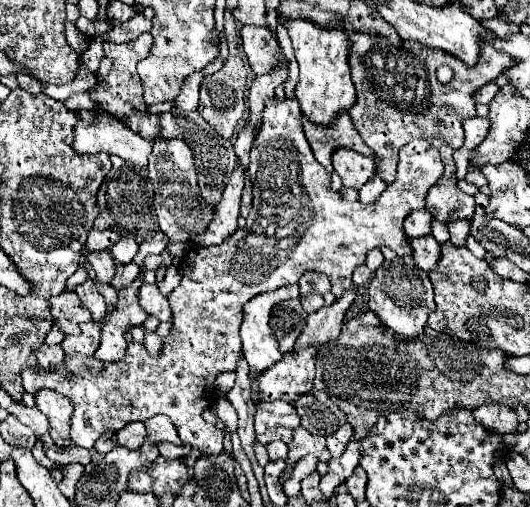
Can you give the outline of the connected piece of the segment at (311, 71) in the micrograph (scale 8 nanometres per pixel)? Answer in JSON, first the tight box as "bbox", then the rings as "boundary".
{"bbox":[288,19,356,127],"boundary":[[[290,19],[288,33],[300,67],[300,81],[294,87],[300,111],[308,121],[332,127],[336,115],[340,115],[340,111],[348,111],[356,103],[354,83],[348,67],[348,35],[340,29],[318,29],[306,19]]]}

